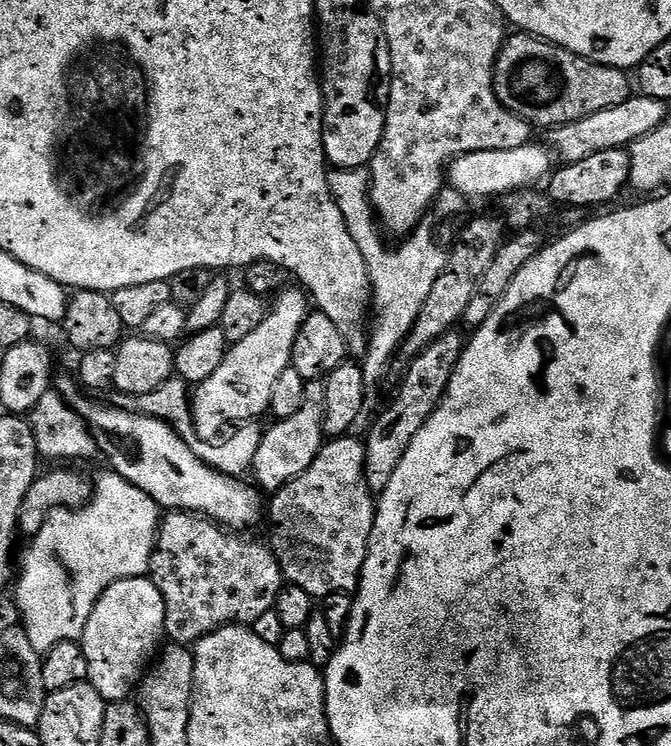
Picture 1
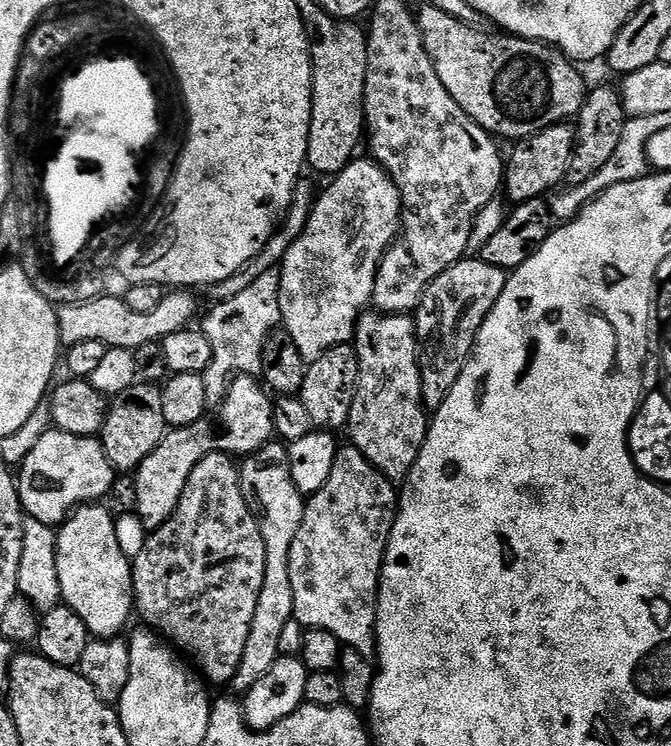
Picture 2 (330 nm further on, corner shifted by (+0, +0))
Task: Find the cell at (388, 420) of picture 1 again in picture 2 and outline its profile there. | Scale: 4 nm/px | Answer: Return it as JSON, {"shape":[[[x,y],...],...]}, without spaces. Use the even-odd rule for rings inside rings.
{"shape":[[[465,258],[450,266],[450,270],[442,270],[442,274],[438,274],[438,278],[434,278],[422,294],[422,302],[415,310],[414,319],[420,347],[425,409],[440,408],[442,402],[450,398],[450,390],[454,390],[458,374],[462,374],[466,362],[472,357],[478,330],[482,330],[482,322],[486,322],[490,310],[494,310],[498,298],[502,298],[508,278],[509,273],[503,268],[490,266],[490,262],[479,258]]]}

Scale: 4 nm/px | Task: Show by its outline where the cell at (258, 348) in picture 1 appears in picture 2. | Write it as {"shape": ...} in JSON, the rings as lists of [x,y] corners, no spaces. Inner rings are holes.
{"shape":[[[357,158],[353,160],[352,163],[346,166],[346,170],[342,170],[338,175],[331,177],[329,184],[332,185],[317,198],[316,205],[313,206],[312,213],[309,214],[308,221],[304,224],[304,233],[285,250],[284,261],[278,264],[282,326],[288,331],[290,338],[294,338],[294,343],[298,346],[298,350],[302,353],[302,358],[307,365],[314,363],[318,358],[322,358],[322,354],[326,354],[326,350],[330,350],[339,344],[349,343],[355,337],[356,324],[372,303],[374,282],[380,269],[380,263],[385,254],[388,253],[389,246],[395,244],[400,235],[400,215],[404,212],[398,186],[390,178],[388,171],[371,158],[365,158],[365,160]]]}

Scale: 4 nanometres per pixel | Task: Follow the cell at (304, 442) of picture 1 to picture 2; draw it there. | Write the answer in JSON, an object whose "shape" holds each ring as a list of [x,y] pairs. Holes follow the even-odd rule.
{"shape":[[[283,443],[263,444],[257,452],[243,457],[239,470],[242,494],[259,517],[262,542],[266,542],[266,578],[262,578],[262,594],[258,594],[258,607],[254,610],[250,638],[246,640],[246,654],[242,654],[238,674],[230,685],[231,691],[247,694],[254,682],[258,682],[258,678],[262,678],[262,674],[266,674],[266,670],[270,670],[270,666],[274,666],[274,662],[280,657],[278,642],[282,639],[282,630],[285,629],[286,622],[294,618],[294,586],[290,586],[290,546],[294,546],[294,538],[298,538],[306,498],[294,486],[294,478],[290,476],[288,449]]]}

